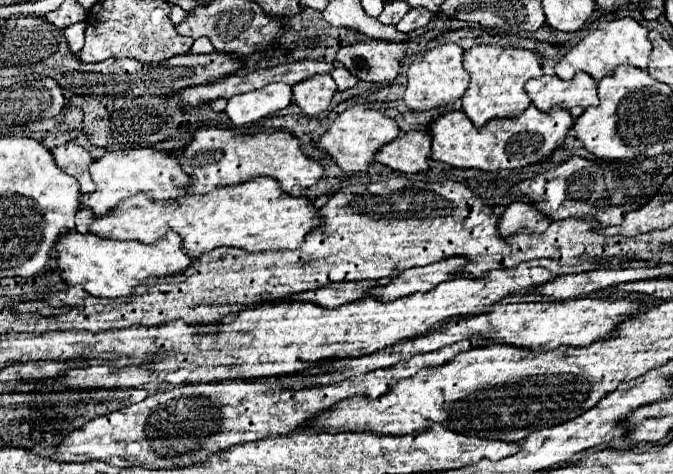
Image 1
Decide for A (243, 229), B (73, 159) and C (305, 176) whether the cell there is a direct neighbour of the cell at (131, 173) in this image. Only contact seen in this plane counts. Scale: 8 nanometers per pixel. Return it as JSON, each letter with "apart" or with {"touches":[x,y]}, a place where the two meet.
{"A":{"touches":[146,196]},"B":{"touches":[91,179]},"C":{"touches":[185,171]}}

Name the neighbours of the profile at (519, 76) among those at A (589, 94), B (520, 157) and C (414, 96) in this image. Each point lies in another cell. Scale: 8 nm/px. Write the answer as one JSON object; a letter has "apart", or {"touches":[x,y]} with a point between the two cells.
{"A":{"touches":[526,90]},"B":{"touches":[491,118]},"C":{"touches":[468,74]}}

